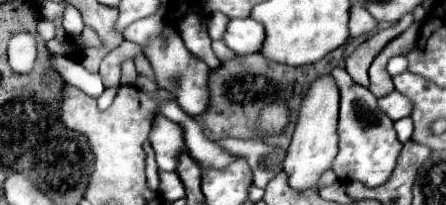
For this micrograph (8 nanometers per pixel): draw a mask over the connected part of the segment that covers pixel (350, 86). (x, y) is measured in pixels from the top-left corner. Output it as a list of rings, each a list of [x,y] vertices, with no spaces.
[[[335,67],[331,71],[337,87],[339,87],[339,95],[341,95],[341,103],[339,103],[339,153],[335,157],[333,163],[333,171],[337,175],[337,179],[347,181],[347,179],[359,179],[361,183],[365,183],[367,187],[375,187],[375,185],[383,185],[387,181],[387,177],[391,175],[391,171],[395,169],[395,161],[397,155],[401,151],[401,143],[395,137],[395,129],[393,129],[393,121],[387,119],[387,115],[383,115],[377,107],[377,97],[361,87],[355,85],[355,81],[349,77],[349,73],[343,67]]]

